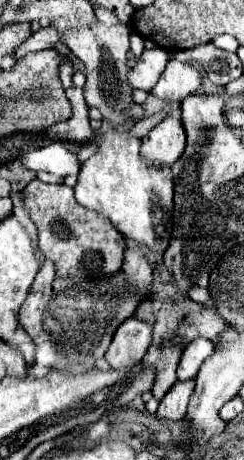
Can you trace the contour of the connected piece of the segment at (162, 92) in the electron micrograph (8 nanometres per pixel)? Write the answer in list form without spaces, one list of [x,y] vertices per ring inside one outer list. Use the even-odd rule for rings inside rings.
[[[168,61],[160,81],[154,85],[150,93],[154,93],[158,99],[186,99],[188,95],[196,93],[202,85],[202,75],[196,67],[184,61]]]

